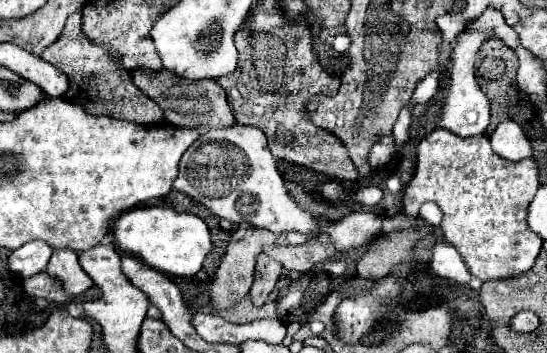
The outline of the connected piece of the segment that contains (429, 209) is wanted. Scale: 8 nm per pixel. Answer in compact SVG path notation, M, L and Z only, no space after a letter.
M429 201L429 203L421 205L419 217L421 217L421 219L425 219L429 225L439 227L439 225L441 225L441 221L443 221L443 211L441 211L435 203L431 203L431 201Z

